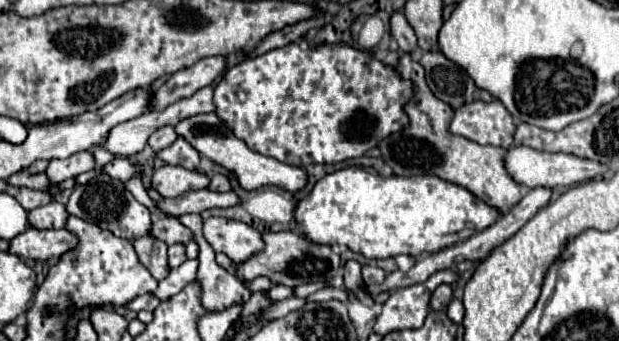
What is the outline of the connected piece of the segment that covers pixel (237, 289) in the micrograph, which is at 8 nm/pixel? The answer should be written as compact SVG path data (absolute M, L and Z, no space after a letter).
M183 214L179 220L193 230L195 242L199 244L199 274L201 282L201 302L211 312L221 312L231 304L243 304L251 296L251 290L245 288L235 276L231 276L225 268L215 262L215 252L209 242L203 238L201 214Z

